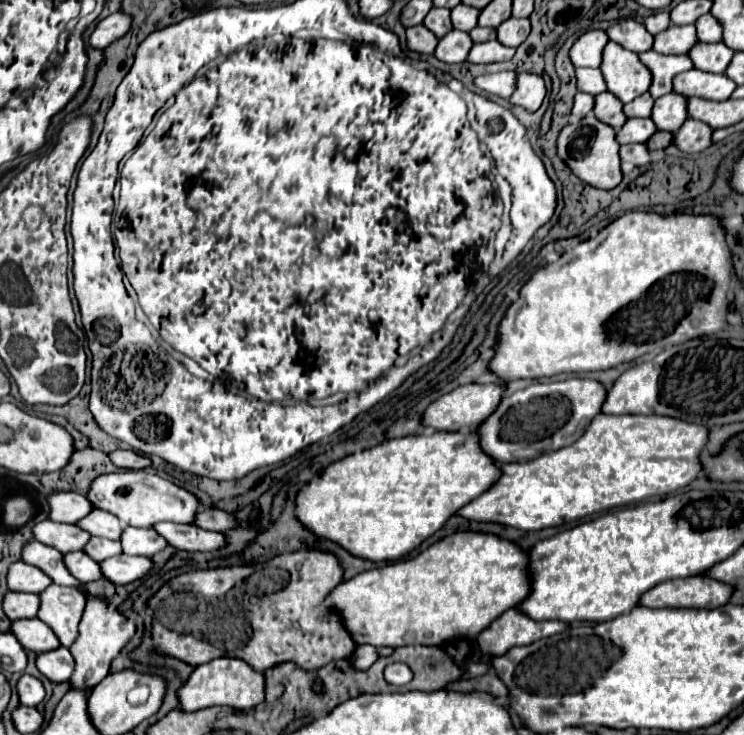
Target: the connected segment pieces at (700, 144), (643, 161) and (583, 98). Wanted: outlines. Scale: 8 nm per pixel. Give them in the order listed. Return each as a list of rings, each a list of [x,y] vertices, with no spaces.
[[[688,118],[688,122],[684,122],[684,126],[680,126],[680,130],[674,134],[672,144],[686,154],[694,154],[694,152],[702,152],[712,144],[710,136],[712,136],[710,126]]]
[[[644,144],[640,146],[620,146],[620,160],[634,166],[646,166],[650,162],[650,152]]]
[[[578,92],[574,96],[574,102],[572,102],[572,110],[570,110],[570,120],[580,120],[584,118],[594,106],[594,96],[590,94],[584,94],[584,92]]]

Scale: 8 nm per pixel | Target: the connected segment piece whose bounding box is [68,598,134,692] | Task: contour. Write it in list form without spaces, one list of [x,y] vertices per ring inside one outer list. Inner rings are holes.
[[[88,598],[86,604],[86,612],[82,616],[80,622],[80,634],[78,640],[70,646],[70,652],[76,660],[76,670],[72,674],[72,678],[68,680],[70,686],[74,690],[92,690],[96,684],[102,682],[102,678],[108,674],[112,660],[116,658],[116,654],[124,648],[124,644],[134,636],[134,626],[118,612],[118,610],[110,610],[108,602],[102,598]],[[74,680],[78,680],[78,688],[74,686]]]

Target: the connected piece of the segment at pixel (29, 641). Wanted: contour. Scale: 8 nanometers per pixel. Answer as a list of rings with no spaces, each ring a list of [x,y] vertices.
[[[32,618],[32,620],[12,620],[10,632],[16,634],[16,640],[26,650],[32,650],[36,654],[42,654],[42,652],[48,652],[48,650],[56,650],[60,646],[60,642],[54,636],[54,632],[38,618]]]

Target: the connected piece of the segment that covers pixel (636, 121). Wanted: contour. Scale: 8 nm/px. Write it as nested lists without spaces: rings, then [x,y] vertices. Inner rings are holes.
[[[628,118],[626,124],[616,132],[616,140],[622,144],[646,142],[656,132],[656,126],[650,118]]]

